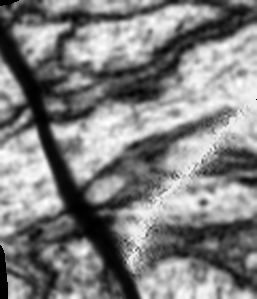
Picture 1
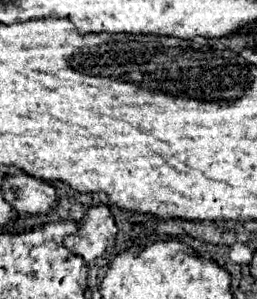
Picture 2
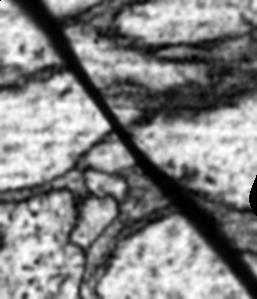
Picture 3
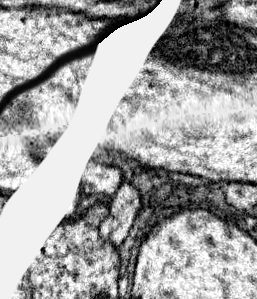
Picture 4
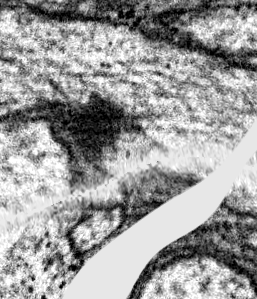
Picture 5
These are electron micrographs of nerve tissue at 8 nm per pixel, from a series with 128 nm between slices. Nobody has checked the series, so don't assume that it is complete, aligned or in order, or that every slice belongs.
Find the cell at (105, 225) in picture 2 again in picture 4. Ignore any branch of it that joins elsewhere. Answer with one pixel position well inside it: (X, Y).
(126, 205)

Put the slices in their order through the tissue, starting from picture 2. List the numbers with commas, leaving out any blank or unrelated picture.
2, 4, 5, 3, 1

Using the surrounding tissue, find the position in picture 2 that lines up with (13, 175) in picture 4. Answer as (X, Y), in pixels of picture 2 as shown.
(16, 219)

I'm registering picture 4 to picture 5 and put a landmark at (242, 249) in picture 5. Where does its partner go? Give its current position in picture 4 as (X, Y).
(234, 209)

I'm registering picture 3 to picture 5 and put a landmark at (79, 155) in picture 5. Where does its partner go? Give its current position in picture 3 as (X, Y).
(81, 124)

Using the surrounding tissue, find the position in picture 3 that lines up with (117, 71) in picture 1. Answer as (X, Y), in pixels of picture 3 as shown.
(135, 47)

